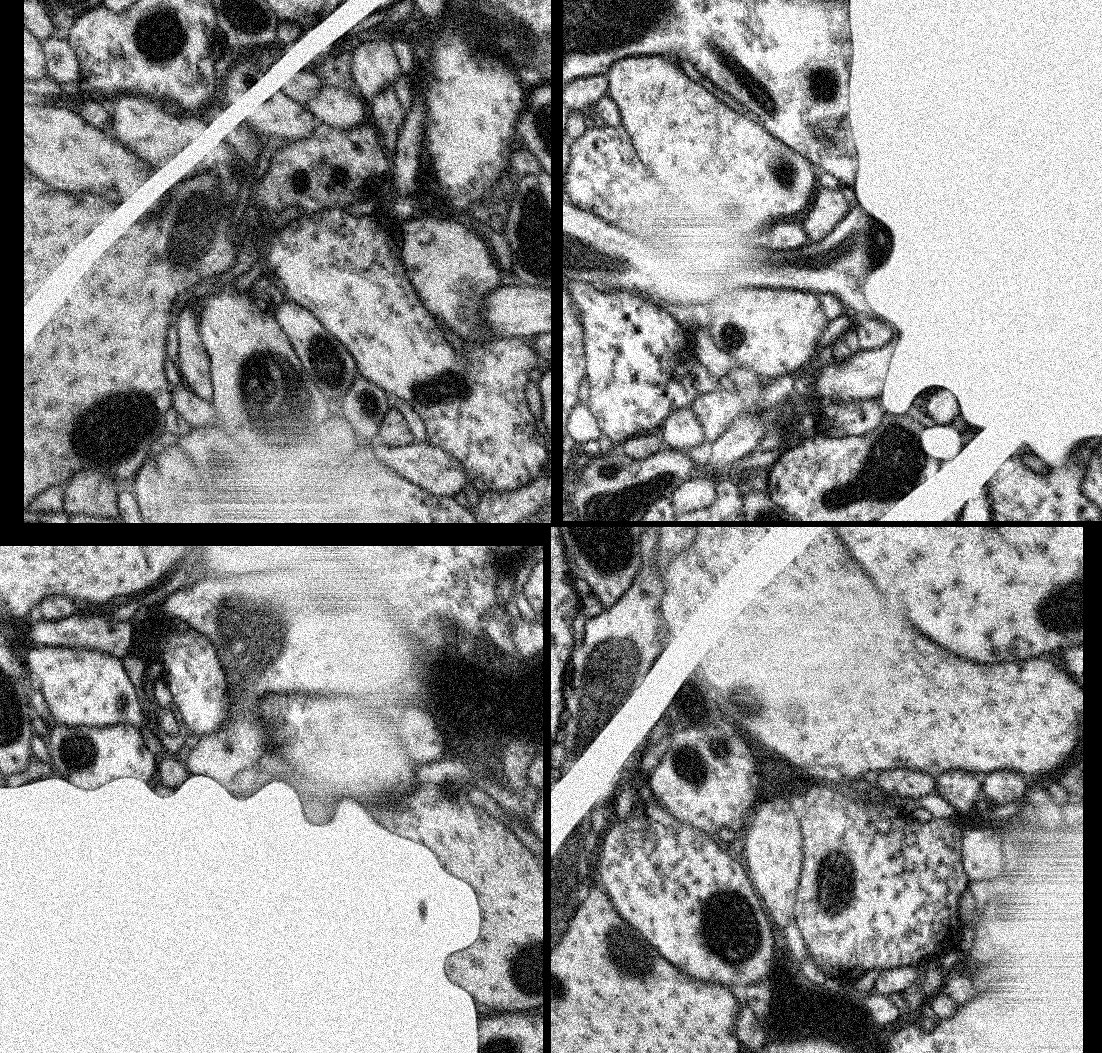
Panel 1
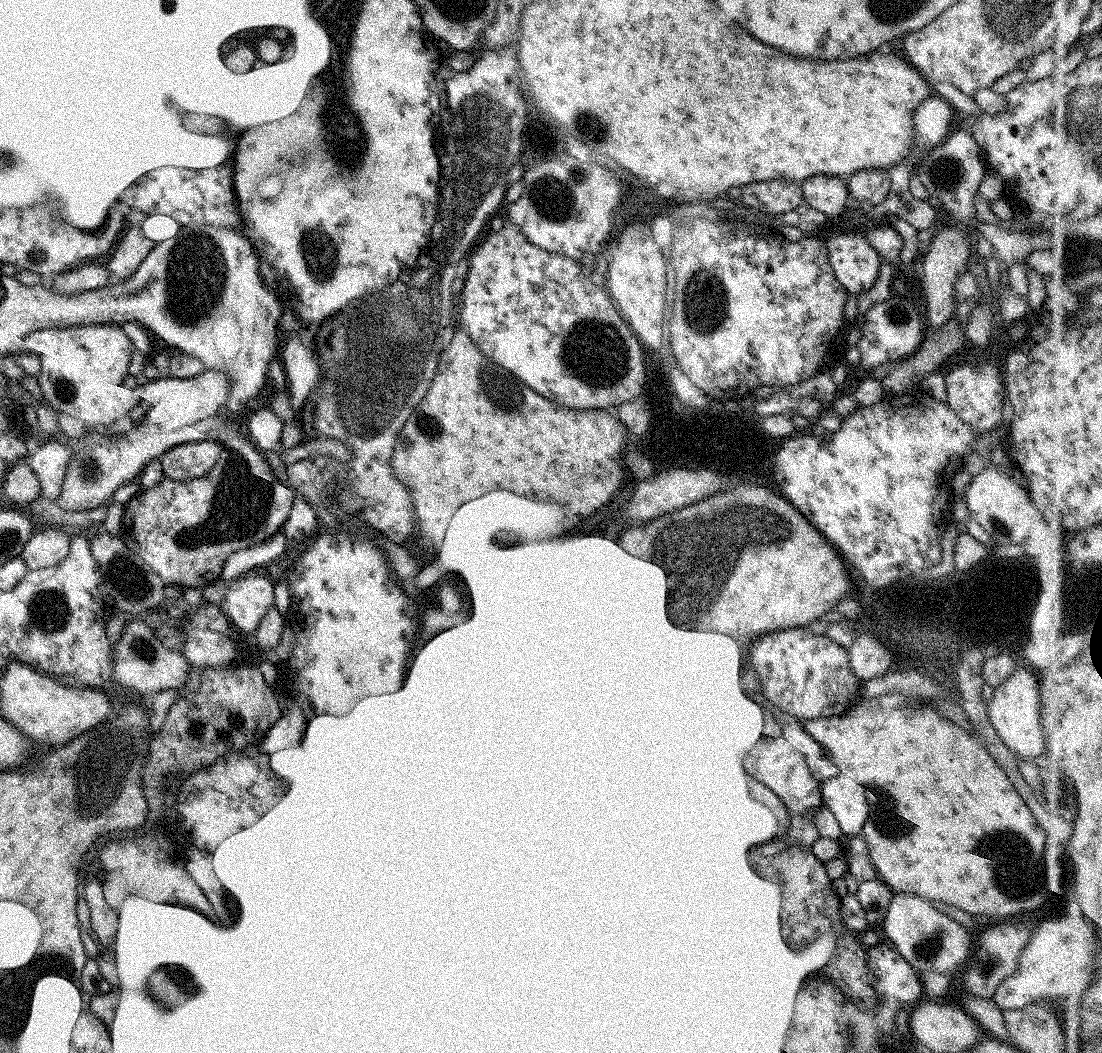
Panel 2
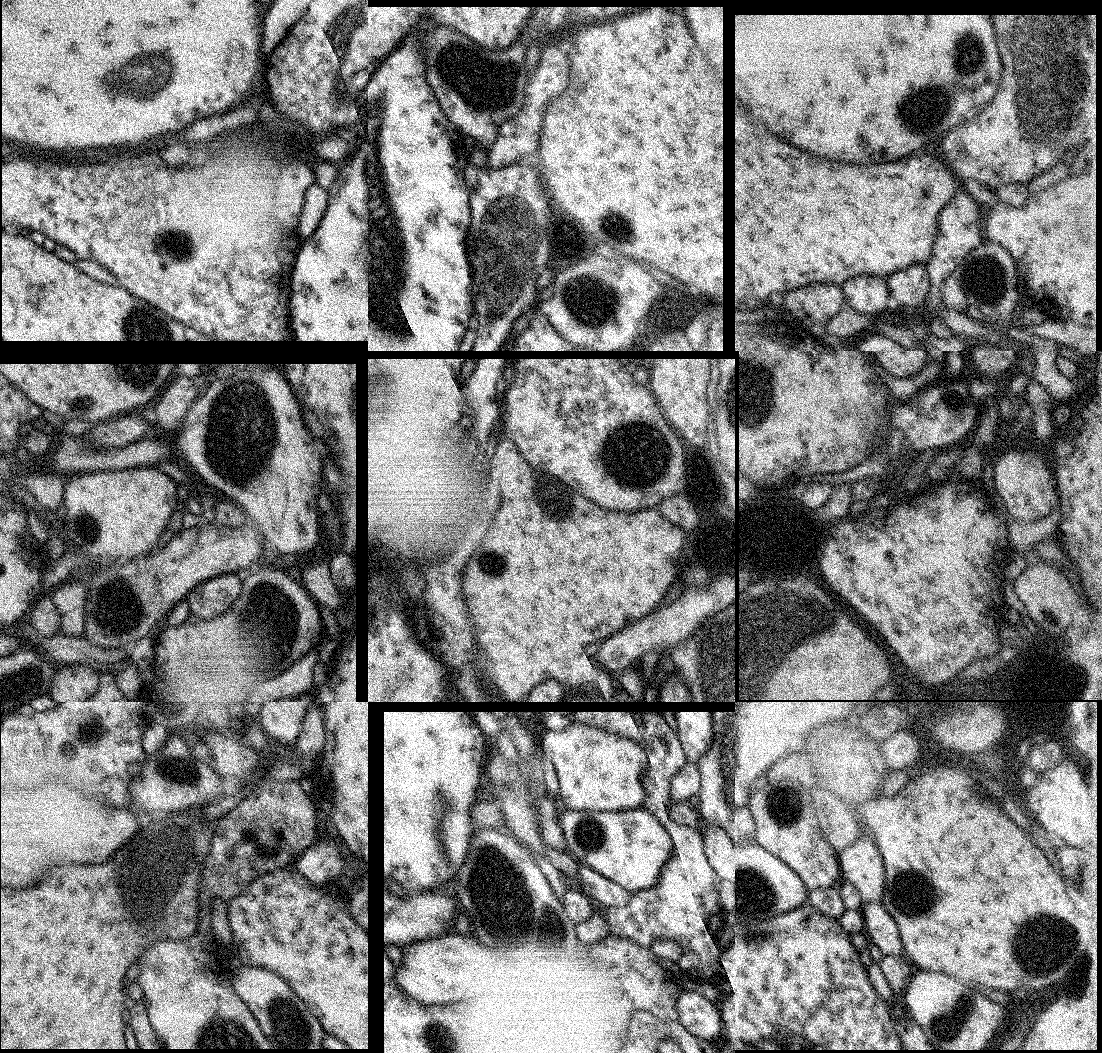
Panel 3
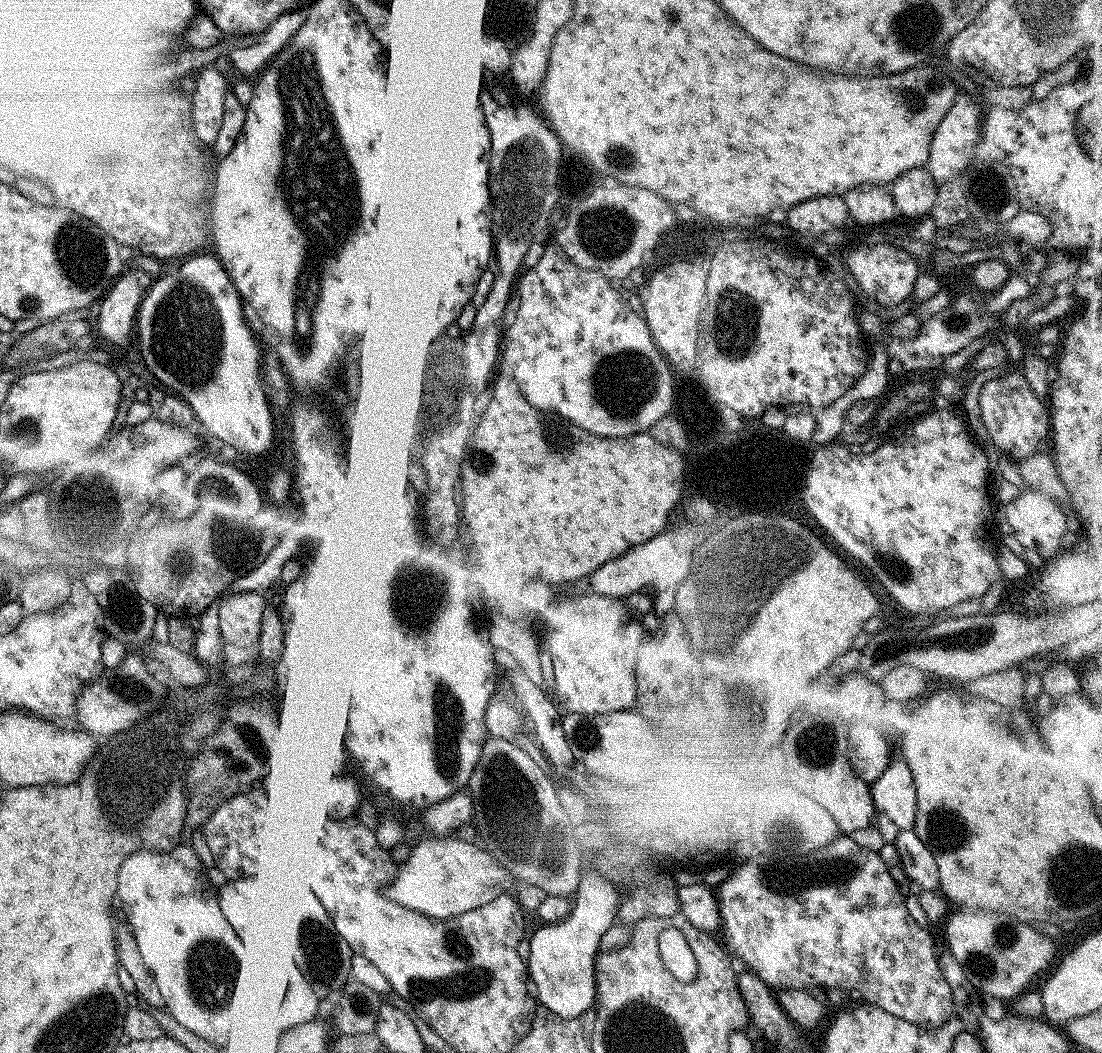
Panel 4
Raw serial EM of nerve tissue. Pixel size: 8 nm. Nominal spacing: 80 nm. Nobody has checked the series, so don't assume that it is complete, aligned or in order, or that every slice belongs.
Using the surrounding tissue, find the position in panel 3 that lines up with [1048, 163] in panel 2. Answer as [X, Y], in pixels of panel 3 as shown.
[1083, 266]

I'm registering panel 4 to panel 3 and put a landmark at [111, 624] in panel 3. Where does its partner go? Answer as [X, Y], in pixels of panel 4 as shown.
[82, 528]

